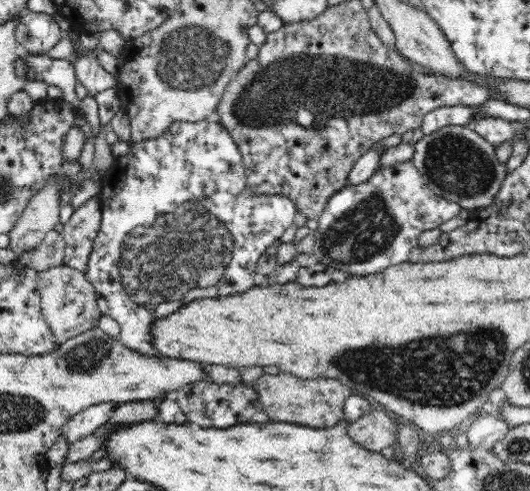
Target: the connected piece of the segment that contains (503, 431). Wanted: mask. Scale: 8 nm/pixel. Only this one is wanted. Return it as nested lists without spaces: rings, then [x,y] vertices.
[[[499,411],[473,418],[468,422],[467,442],[472,448],[490,449],[508,434],[510,427],[499,416]]]

